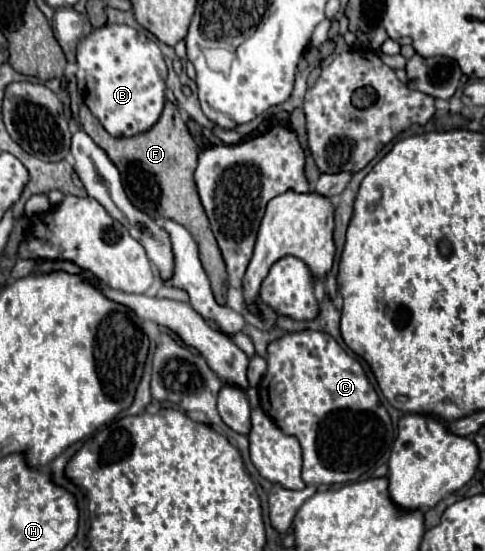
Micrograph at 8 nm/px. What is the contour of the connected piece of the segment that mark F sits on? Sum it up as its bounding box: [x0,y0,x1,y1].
[78,100,228,304]

